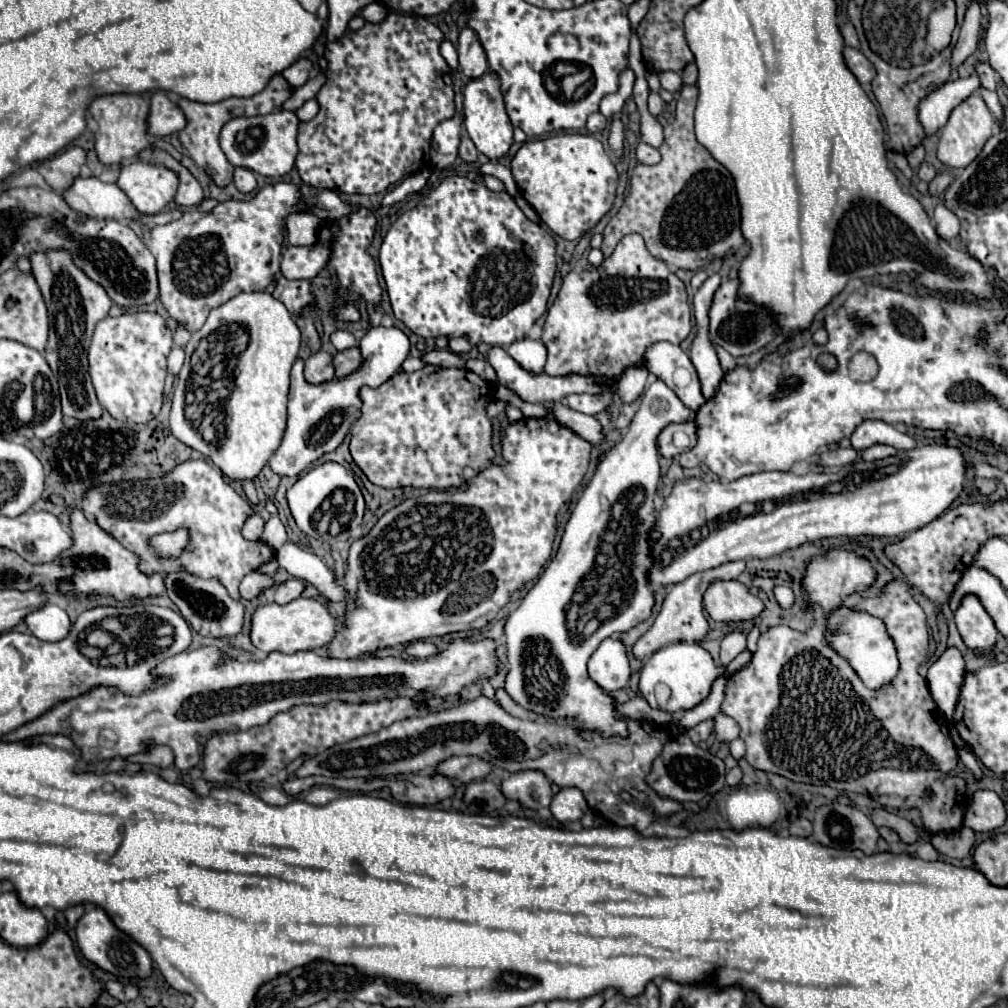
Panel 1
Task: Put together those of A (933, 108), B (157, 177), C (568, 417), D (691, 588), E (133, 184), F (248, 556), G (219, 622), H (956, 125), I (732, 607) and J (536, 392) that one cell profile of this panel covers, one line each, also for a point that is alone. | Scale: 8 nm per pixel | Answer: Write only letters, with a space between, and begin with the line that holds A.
A
B E
C
D
F
G
H
I
J

